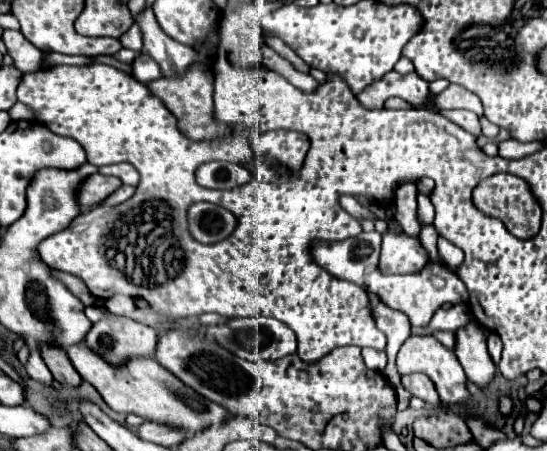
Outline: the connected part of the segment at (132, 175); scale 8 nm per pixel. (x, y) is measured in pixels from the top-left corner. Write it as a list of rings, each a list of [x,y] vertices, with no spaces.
[[[114,163],[114,165],[104,165],[104,167],[100,167],[100,169],[98,169],[98,173],[118,177],[124,185],[132,185],[132,187],[136,187],[136,185],[140,183],[140,175],[138,175],[138,171],[136,171],[130,163]]]

